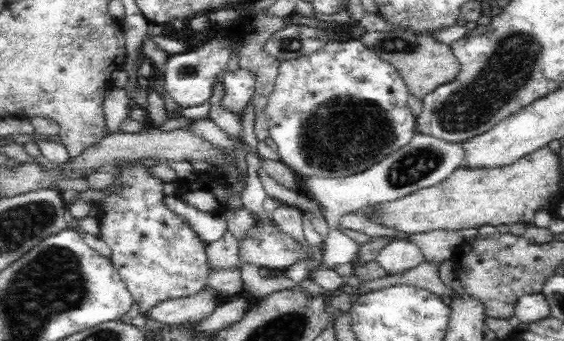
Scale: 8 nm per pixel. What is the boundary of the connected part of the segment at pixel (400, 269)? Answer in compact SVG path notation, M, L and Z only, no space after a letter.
M398 238L381 248L374 259L386 270L386 275L403 273L425 260L419 245Z

